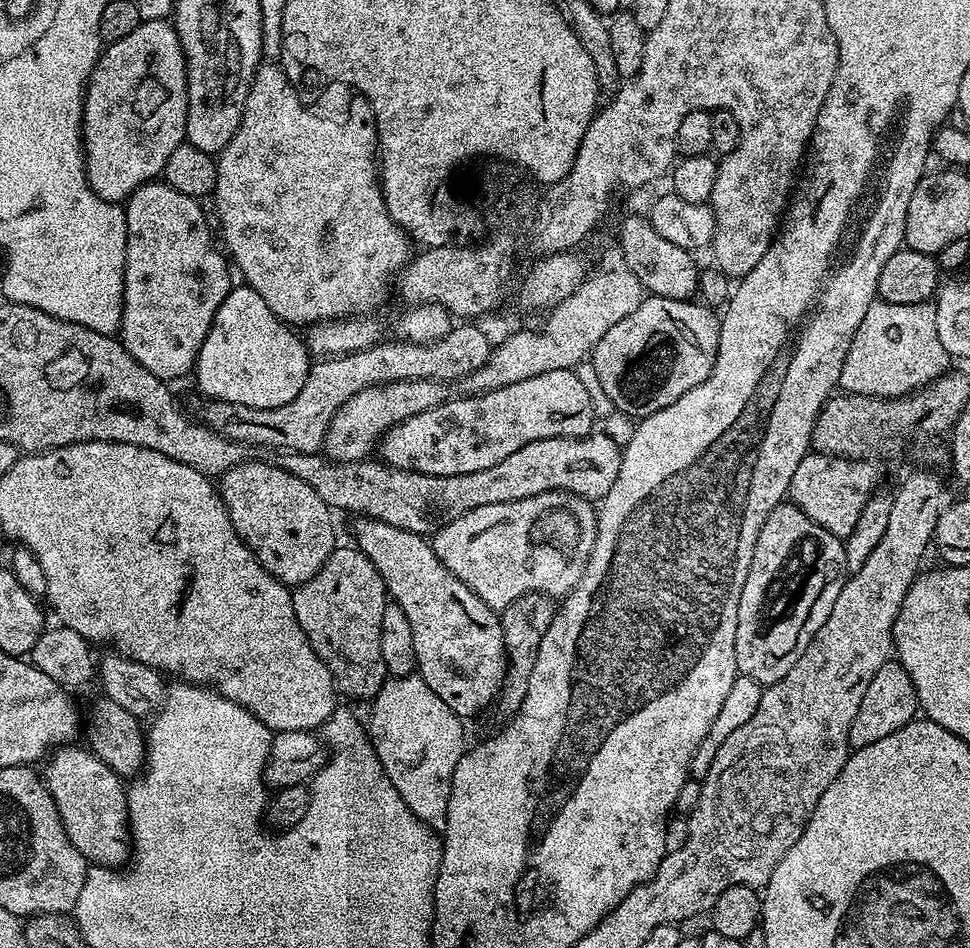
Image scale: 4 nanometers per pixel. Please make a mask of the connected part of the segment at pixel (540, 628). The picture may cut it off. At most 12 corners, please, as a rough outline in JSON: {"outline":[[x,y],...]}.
{"outline":[[553,597],[514,598],[499,613],[508,669],[498,708],[516,713],[538,646],[557,611]]}

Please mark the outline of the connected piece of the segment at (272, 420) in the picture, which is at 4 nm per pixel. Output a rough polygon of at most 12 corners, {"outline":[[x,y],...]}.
{"outline":[[472,325],[430,344],[377,342],[321,359],[282,406],[205,399],[210,430],[271,450],[320,452],[363,388],[459,382],[493,341]]}

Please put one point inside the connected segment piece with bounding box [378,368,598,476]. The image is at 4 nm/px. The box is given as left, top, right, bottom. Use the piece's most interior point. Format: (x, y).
(458, 436)

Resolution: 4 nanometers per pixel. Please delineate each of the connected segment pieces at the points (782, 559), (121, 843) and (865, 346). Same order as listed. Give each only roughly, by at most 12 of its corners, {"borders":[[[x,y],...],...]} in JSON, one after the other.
{"borders":[[[779,504],[734,634],[762,686],[802,658],[849,575],[844,540]],[[61,746],[42,779],[78,854],[130,860],[121,777],[87,747]],[[877,299],[850,342],[839,387],[906,396],[950,357],[931,303]]]}

